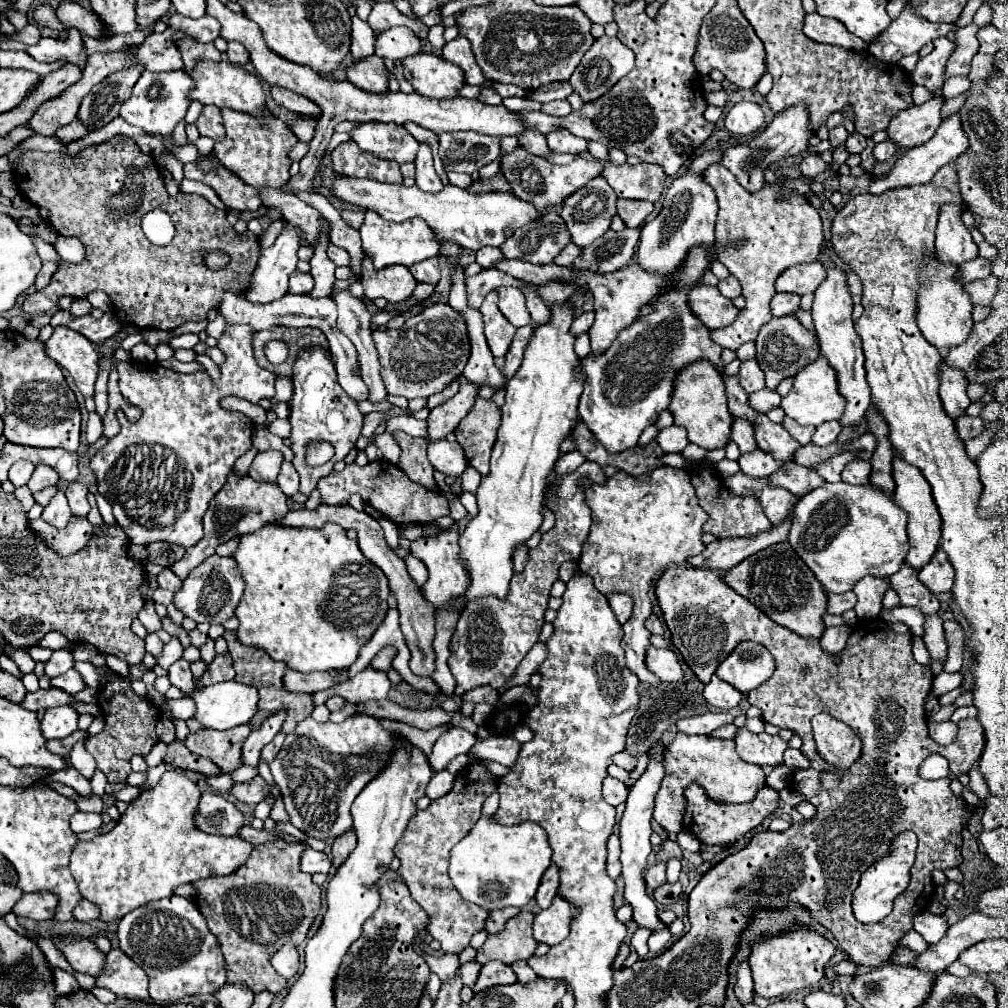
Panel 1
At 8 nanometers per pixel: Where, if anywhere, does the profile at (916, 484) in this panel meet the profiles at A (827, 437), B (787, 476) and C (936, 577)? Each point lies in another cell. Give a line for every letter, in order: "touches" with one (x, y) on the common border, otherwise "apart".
A: apart
B: apart
C: touches (929, 560)

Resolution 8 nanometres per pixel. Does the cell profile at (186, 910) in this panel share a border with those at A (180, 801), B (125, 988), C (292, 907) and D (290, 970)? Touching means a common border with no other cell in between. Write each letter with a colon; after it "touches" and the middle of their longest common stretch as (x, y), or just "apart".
A: touches (146, 904)
B: touches (138, 966)
C: touches (215, 937)
D: apart

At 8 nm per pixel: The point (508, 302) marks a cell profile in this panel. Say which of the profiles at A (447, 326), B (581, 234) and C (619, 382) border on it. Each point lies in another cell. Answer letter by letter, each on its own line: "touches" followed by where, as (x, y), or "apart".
A: apart
B: apart
C: apart

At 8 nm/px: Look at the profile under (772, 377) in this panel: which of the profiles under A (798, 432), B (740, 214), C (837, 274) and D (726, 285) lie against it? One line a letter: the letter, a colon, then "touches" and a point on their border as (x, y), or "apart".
A: apart
B: touches (761, 328)
C: touches (816, 340)
D: apart

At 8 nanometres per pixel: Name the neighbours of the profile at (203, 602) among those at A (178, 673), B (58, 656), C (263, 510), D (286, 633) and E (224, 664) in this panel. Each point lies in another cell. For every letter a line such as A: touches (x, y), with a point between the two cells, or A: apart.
A: apart
B: apart
C: touches (198, 565)
D: touches (243, 581)
E: apart

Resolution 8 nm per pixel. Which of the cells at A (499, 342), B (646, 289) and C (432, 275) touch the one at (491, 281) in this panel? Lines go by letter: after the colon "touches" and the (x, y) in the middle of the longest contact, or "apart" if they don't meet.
A: touches (484, 298)
B: touches (507, 273)
C: apart

